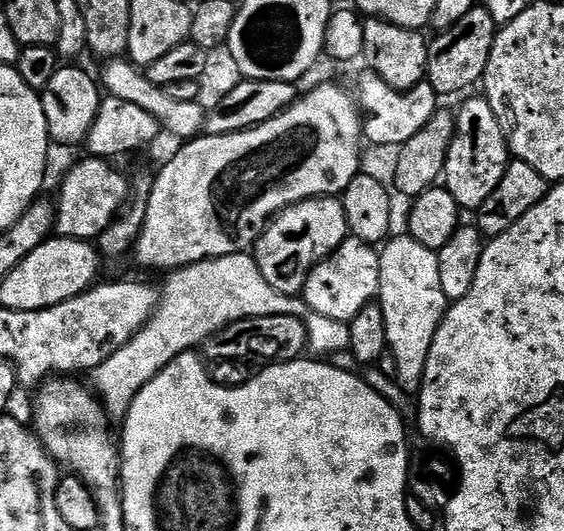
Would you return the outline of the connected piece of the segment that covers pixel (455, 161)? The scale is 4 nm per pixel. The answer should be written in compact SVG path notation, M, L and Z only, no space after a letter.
M467 96L459 109L456 109L456 132L446 160L444 188L456 199L459 210L476 211L500 187L504 171L510 166L512 154L506 146L506 136L496 119L496 111L486 102L485 96Z

